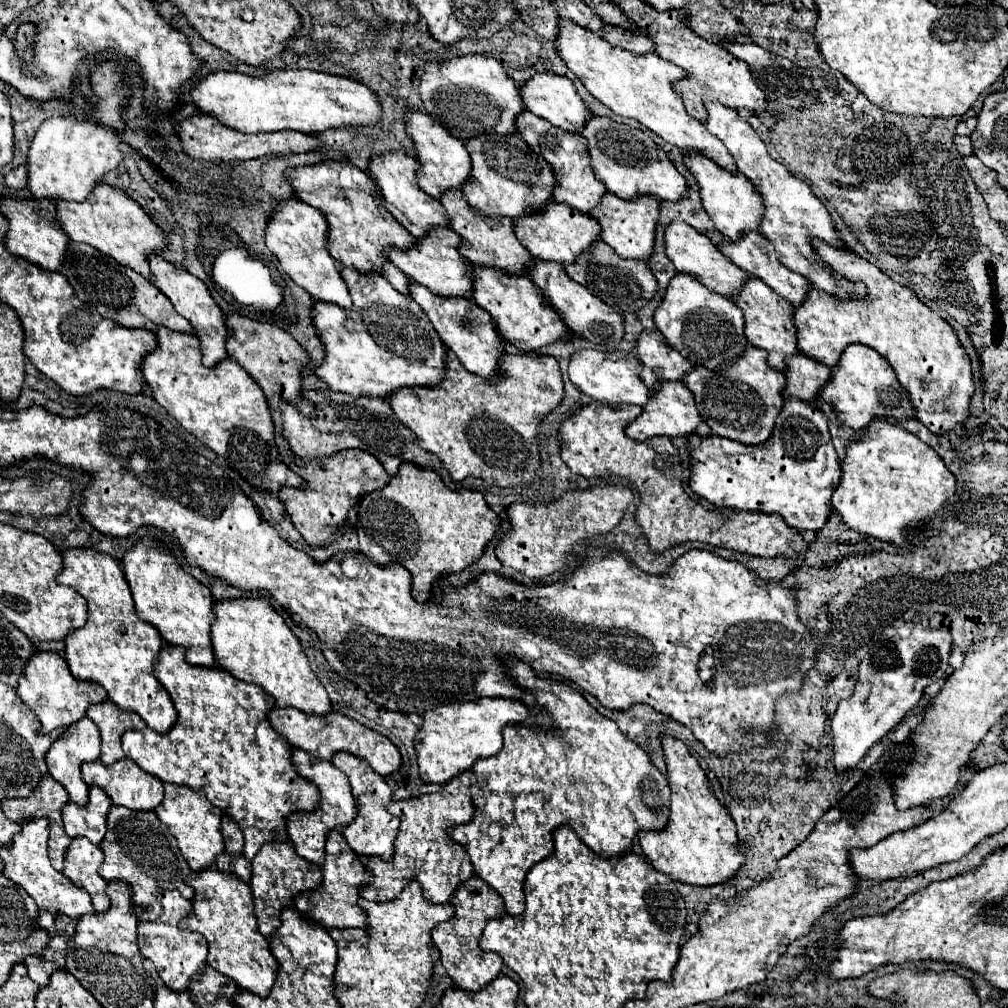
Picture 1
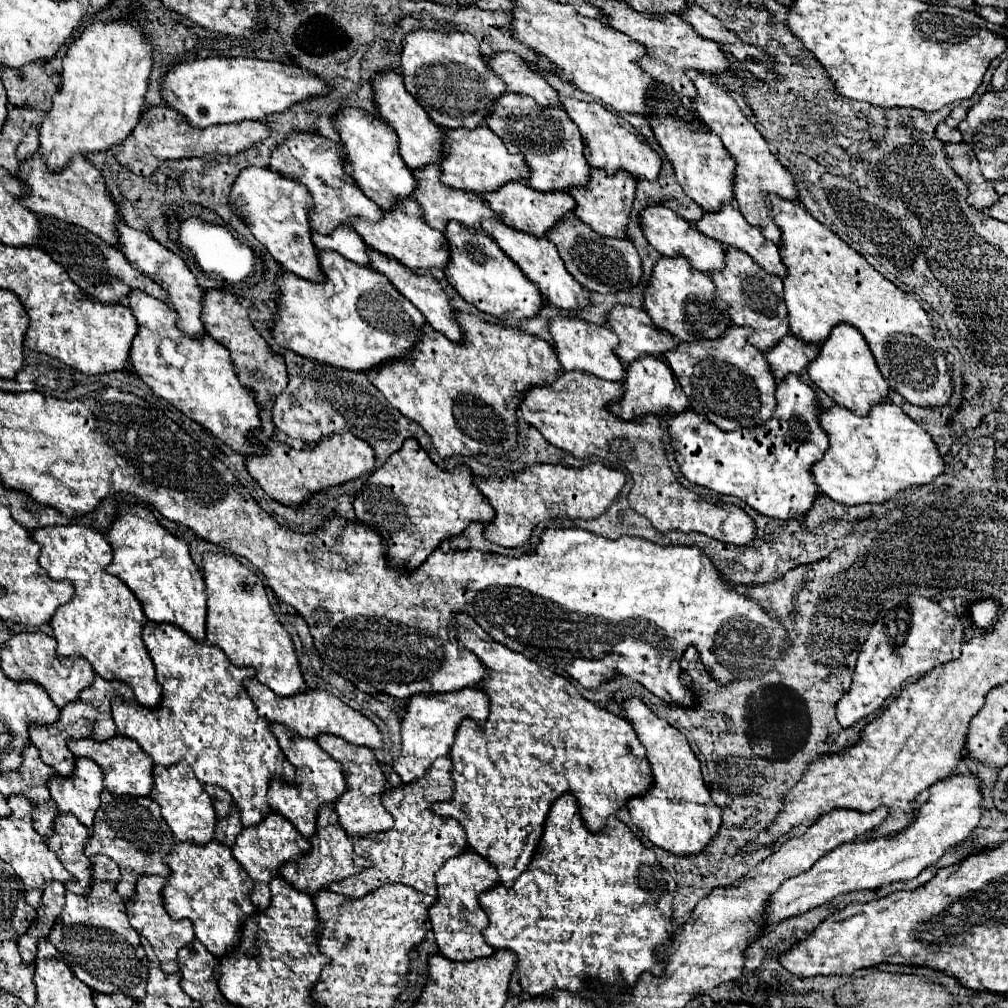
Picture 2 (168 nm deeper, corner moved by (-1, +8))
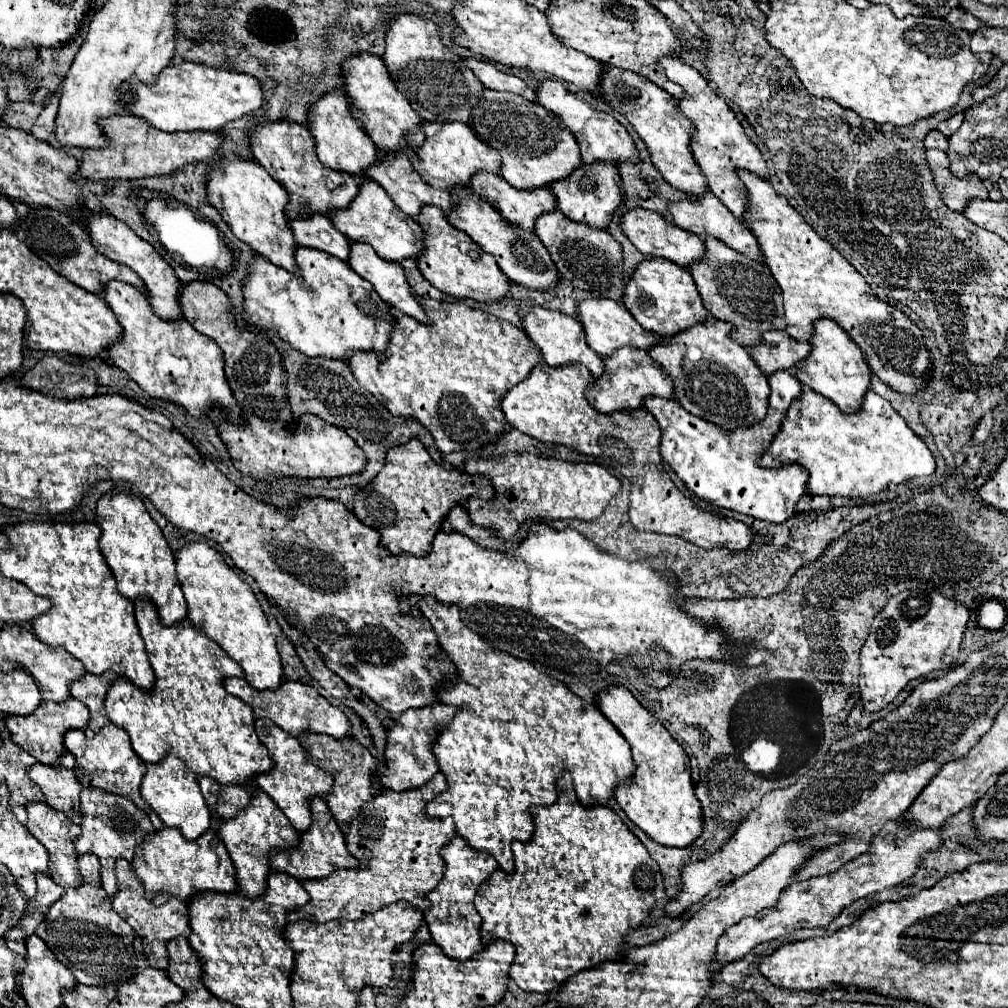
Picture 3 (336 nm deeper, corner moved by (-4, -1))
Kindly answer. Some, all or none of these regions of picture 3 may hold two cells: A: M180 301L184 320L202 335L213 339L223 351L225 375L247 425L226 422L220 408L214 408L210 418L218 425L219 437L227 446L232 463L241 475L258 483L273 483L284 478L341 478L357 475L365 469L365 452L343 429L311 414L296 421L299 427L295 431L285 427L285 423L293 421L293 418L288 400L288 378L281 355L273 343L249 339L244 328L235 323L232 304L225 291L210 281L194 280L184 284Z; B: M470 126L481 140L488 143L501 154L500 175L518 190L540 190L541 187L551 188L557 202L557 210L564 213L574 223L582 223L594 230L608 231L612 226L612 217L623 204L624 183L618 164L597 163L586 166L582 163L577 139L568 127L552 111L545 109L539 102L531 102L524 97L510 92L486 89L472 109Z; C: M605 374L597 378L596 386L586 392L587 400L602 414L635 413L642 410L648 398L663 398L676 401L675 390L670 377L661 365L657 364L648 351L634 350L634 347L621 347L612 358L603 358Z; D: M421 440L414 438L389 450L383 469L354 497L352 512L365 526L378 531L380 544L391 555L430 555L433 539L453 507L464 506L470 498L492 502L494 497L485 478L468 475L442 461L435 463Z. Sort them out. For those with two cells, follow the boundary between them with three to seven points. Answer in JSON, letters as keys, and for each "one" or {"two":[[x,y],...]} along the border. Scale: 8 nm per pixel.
{"A":"one","B":{"two":[[583,164],[563,181],[555,181],[550,187]]},"C":"one","D":"one"}

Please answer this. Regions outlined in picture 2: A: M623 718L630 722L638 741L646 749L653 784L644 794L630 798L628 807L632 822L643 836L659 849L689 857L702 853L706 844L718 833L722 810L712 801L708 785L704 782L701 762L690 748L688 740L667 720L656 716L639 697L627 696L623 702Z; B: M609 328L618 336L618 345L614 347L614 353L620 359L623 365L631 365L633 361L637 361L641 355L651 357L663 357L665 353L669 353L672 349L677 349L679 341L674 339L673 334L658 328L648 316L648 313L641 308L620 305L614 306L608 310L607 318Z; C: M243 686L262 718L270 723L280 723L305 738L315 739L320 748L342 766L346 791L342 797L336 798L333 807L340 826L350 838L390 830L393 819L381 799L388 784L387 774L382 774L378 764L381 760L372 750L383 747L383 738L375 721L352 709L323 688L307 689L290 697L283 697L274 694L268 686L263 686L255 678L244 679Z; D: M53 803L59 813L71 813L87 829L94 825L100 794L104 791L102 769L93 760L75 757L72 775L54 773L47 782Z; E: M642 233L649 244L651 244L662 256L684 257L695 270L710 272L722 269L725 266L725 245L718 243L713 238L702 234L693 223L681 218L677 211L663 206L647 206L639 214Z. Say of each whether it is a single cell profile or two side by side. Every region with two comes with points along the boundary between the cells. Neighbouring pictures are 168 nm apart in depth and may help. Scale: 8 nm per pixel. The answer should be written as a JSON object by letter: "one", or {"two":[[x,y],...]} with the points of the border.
{"A":"one","B":"one","C":{"two":[[314,738],[319,733],[326,732],[343,737],[351,744],[366,745],[371,749]]},"D":"one","E":"one"}

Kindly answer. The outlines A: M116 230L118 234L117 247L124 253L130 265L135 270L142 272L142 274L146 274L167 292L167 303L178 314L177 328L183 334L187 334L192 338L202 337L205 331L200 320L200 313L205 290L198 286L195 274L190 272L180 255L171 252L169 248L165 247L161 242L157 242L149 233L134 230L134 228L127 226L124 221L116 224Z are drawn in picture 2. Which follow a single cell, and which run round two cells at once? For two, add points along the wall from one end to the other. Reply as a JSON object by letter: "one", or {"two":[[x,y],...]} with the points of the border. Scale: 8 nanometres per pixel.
{"A":"one"}

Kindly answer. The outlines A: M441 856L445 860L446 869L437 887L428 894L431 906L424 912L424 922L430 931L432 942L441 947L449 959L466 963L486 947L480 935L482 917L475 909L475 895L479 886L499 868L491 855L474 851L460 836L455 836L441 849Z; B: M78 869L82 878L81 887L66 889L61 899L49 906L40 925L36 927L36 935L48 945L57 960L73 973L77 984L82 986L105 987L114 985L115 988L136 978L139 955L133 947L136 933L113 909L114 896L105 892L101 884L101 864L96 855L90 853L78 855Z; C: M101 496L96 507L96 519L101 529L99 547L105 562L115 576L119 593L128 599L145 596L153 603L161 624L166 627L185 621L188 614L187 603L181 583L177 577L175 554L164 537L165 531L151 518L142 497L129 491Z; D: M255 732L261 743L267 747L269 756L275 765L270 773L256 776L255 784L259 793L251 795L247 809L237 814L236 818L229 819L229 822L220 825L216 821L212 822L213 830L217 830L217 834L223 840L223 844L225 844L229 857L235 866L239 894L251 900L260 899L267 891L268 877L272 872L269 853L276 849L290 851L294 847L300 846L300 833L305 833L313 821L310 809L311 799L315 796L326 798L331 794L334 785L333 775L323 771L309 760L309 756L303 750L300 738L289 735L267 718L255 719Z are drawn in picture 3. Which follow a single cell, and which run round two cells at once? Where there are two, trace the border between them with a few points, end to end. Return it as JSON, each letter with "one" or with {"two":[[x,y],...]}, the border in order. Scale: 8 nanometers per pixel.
{"A":"one","B":"one","C":"one","D":{"two":[[259,790],[261,789],[273,801],[299,834]]}}

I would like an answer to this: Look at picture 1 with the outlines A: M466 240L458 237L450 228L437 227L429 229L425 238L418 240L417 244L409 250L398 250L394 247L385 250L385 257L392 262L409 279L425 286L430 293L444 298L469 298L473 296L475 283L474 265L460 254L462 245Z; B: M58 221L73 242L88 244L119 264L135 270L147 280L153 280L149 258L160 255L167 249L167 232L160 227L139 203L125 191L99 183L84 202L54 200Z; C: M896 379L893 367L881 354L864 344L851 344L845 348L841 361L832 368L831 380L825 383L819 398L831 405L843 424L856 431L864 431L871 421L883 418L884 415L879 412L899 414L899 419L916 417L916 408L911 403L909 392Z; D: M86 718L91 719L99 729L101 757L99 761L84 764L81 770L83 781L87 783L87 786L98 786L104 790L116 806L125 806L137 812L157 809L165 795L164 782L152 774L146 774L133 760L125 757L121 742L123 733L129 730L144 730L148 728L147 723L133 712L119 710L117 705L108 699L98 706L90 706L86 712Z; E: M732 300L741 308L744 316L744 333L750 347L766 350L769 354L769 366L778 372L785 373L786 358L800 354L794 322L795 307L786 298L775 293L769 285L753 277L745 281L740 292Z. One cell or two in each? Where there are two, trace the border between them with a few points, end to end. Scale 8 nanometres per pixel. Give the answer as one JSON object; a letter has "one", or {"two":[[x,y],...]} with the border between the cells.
{"A":"one","B":"one","C":"one","D":{"two":[[125,757],[110,765],[104,765],[98,761]]},"E":"one"}

